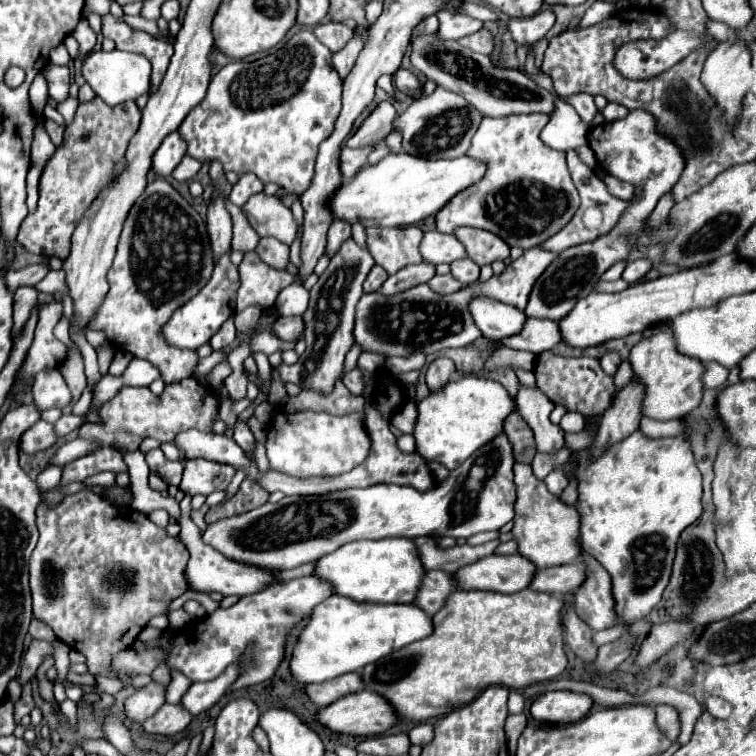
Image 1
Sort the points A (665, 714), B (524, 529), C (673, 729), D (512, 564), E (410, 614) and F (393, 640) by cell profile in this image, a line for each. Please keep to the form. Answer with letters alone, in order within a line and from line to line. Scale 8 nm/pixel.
A C
B
D
E F

